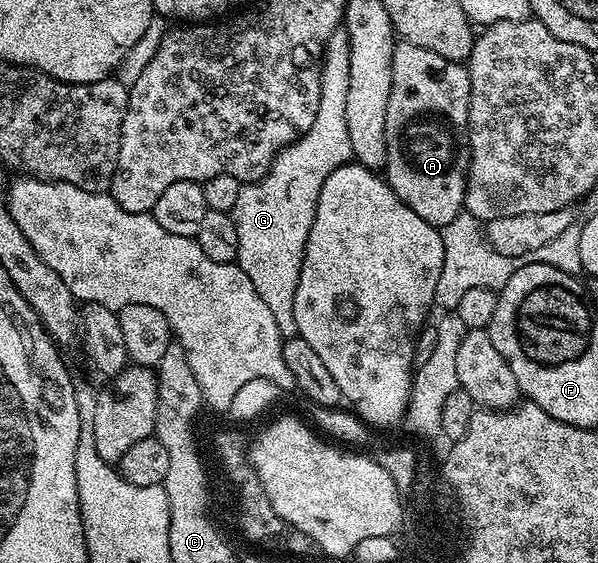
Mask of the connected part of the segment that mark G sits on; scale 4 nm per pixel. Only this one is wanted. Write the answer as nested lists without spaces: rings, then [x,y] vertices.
[[[341,28],[335,30],[324,45],[324,56],[320,64],[320,103],[314,116],[314,124],[310,124],[303,136],[297,142],[285,146],[265,178],[255,184],[241,185],[238,192],[238,204],[232,209],[231,215],[236,220],[238,228],[238,256],[236,262],[250,276],[250,284],[262,296],[266,308],[274,316],[274,324],[278,324],[284,338],[297,337],[294,324],[294,292],[298,292],[298,280],[302,272],[302,260],[306,240],[310,236],[310,224],[314,224],[314,216],[318,208],[318,196],[322,192],[322,184],[330,172],[339,166],[353,161],[350,148],[350,132],[346,132],[346,92],[350,89],[350,44],[348,32]]]

